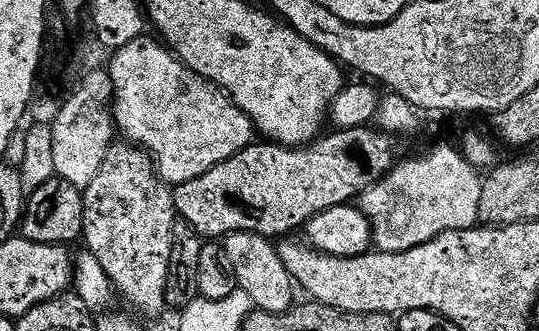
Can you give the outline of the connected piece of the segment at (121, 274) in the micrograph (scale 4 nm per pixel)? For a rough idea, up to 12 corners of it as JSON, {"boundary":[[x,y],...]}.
{"boundary":[[111,147],[82,200],[85,250],[138,311],[163,310],[174,192]]}

